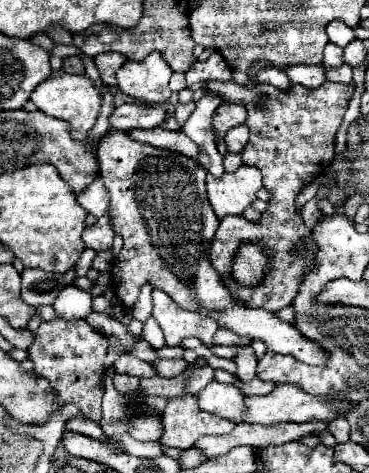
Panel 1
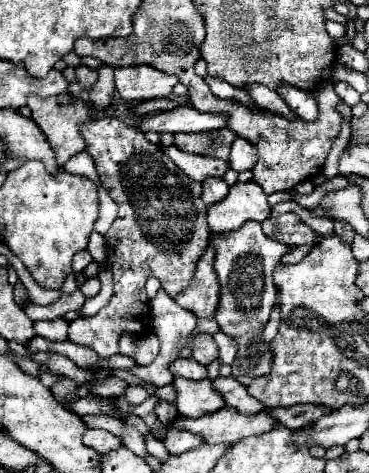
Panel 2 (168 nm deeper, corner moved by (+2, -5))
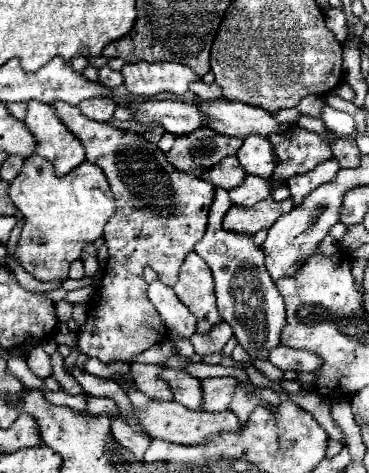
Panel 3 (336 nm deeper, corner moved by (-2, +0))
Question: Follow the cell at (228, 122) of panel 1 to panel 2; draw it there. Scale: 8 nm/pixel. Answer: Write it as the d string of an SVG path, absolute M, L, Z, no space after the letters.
M232 129L204 131L204 133L176 133L174 145L186 153L196 153L196 155L226 161L234 139L236 139L236 133Z

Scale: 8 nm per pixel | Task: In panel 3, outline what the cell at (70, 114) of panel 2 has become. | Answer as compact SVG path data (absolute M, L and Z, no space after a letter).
M30 100L24 124L36 138L36 154L50 160L56 174L68 174L86 160L84 146L64 128L64 122L52 112L50 104Z

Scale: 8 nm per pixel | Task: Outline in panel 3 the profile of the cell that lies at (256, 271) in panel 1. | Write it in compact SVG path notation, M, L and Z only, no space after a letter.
M216 188L216 196L208 212L208 230L194 246L194 250L204 258L214 274L218 312L222 320L232 326L234 336L248 352L250 360L268 360L270 350L280 344L280 334L284 330L284 302L272 276L268 276L268 268L264 266L264 252L254 244L254 236L222 230L222 216L228 212L228 208L228 190Z

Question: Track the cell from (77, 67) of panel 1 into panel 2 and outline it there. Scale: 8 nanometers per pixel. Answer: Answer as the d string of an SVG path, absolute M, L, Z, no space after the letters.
M80 65L80 67L76 67L76 77L78 77L78 83L80 83L84 89L90 89L90 87L96 83L98 73L96 73L94 69L88 69L88 67Z

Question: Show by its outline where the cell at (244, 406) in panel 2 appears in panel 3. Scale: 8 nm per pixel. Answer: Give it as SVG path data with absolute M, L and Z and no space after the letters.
M232 376L202 380L202 390L204 390L204 406L202 406L202 410L208 410L208 412L226 410L230 406L230 400L234 398L236 384L238 382Z

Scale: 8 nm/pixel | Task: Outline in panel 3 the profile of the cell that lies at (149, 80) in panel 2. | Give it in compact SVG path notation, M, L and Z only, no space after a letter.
M138 62L124 64L120 70L124 76L124 88L132 96L154 96L160 92L184 94L192 80L198 76L178 62Z

